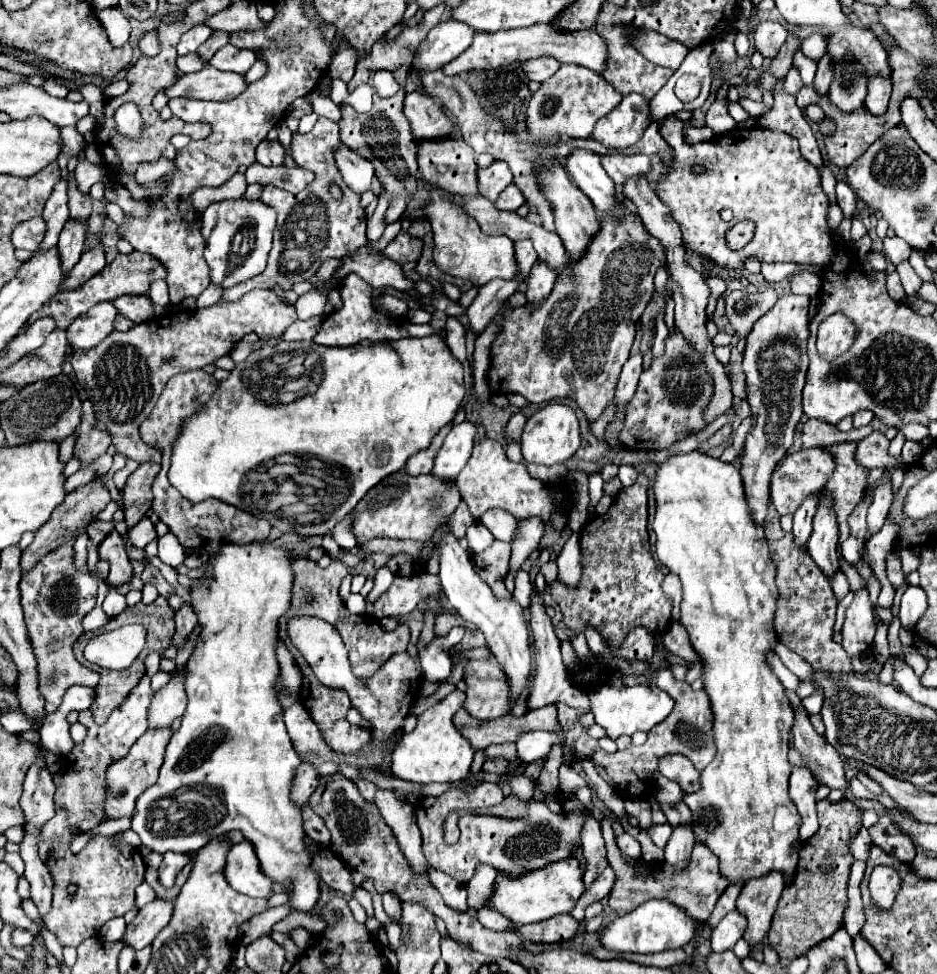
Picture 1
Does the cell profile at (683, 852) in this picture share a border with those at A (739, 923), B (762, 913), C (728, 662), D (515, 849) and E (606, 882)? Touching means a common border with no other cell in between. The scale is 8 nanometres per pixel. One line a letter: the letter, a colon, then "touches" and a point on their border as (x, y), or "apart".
A: apart
B: apart
C: touches (693, 833)
D: apart
E: apart

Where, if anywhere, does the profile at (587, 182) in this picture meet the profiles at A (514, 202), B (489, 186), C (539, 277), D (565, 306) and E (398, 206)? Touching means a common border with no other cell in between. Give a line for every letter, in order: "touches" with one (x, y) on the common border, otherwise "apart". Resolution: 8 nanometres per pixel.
A: apart
B: apart
C: apart
D: touches (615, 212)
E: apart

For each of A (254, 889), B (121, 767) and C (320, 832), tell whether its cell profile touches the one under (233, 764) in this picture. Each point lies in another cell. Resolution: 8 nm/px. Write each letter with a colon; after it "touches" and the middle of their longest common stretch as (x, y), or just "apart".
A: touches (258, 861)
B: touches (157, 776)
C: touches (303, 823)

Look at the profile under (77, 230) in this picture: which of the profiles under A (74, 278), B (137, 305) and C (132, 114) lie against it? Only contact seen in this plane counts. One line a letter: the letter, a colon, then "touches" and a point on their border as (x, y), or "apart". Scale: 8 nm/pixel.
A: touches (76, 262)
B: apart
C: apart

